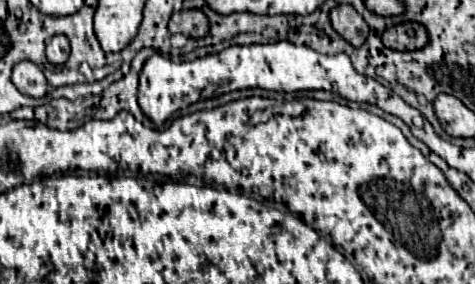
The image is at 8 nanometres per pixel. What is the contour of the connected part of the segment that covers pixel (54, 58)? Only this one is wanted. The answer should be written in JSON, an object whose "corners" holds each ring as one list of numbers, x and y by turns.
{"corners":[[54,35,50,39,50,43,46,45,46,57,50,63,54,65,60,65,68,59,70,55,70,41,66,35]]}

